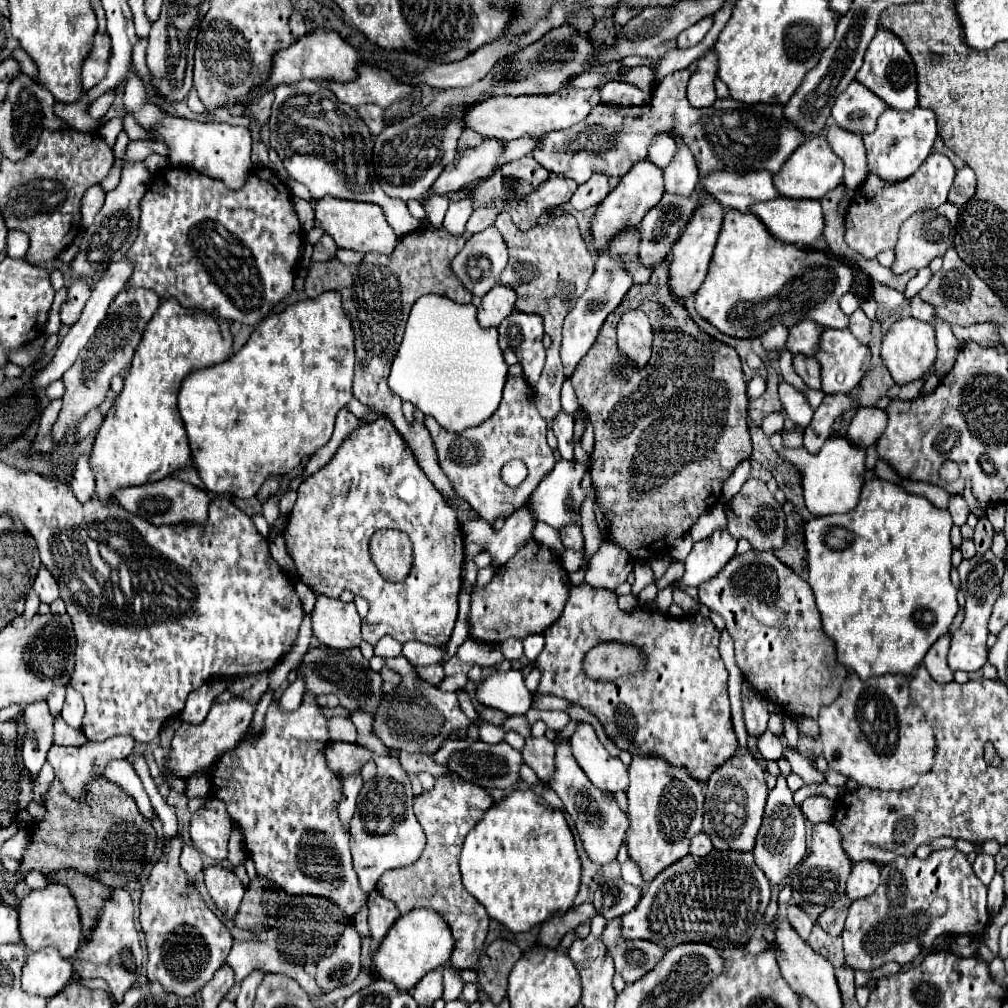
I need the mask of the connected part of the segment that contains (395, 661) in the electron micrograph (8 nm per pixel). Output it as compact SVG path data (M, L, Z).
M403 655L386 659L385 665L401 675L401 685L393 693L385 695L385 699L381 701L381 705L377 709L375 721L373 721L375 733L383 739L383 743L387 747L391 747L395 751L405 749L411 753L413 751L435 753L439 749L439 743L447 737L449 731L467 729L471 725L471 721L459 709L455 693L441 693L437 687L423 681L417 675L415 667Z

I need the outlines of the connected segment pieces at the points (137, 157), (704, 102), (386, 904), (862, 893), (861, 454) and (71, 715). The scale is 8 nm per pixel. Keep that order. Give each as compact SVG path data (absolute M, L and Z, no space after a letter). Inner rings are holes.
M129 141L127 151L121 159L121 167L125 167L125 163L141 163L149 153L167 155L167 147L161 141Z
M709 49L697 61L697 69L691 75L691 81L689 81L689 87L687 87L687 99L693 107L709 107L717 99L717 95L715 95L717 67L719 65L717 65L713 49Z
M373 891L369 895L367 909L369 909L369 931L371 931L371 937L377 943L381 943L381 939L385 937L387 929L391 927L391 923L395 923L395 919L399 917L399 909L395 907L395 903L391 903L391 899L385 899L377 891Z
M855 863L847 879L847 895L851 899L861 899L871 895L881 881L881 865L877 863Z
M829 437L817 455L807 453L805 449L781 449L781 457L791 461L803 479L803 497L807 509L815 515L833 515L855 509L859 501L859 491L863 487L865 475L865 449L847 443L845 437Z
M67 687L67 697L65 697L65 705L63 705L61 717L65 719L65 723L67 723L69 727L79 729L79 727L81 727L83 713L85 713L83 697L81 697L73 687Z

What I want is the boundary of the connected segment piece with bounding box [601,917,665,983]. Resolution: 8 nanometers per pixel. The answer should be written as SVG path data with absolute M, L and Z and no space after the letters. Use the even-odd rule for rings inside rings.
M621 917L607 921L601 939L615 961L615 971L627 981L635 983L663 957L665 949L645 939L623 939Z

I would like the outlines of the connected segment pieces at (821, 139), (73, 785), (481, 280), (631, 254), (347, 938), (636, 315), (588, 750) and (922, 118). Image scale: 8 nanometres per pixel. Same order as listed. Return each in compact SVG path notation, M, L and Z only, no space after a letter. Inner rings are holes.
M815 135L815 137L807 139L795 151L795 155L791 155L791 159L787 159L783 169L777 175L773 175L773 183L783 197L821 199L825 193L829 193L831 189L835 189L837 185L843 183L843 171L845 171L845 163L841 161L841 157L837 157L833 153L825 135Z
M115 735L111 739L105 741L87 741L81 747L61 747L61 745L53 745L51 751L47 753L47 761L53 765L55 769L55 777L61 781L63 789L67 791L69 797L73 799L85 799L87 797L87 787L93 783L93 779L103 775L103 767L111 761L111 759L123 759L133 751L135 741L129 735Z
M495 227L475 233L453 259L453 271L473 295L485 295L495 287L507 267L507 243Z
M637 225L625 227L623 231L619 231L619 235L615 235L611 239L611 243L603 251L603 255L607 255L613 261L623 263L623 267L631 275L633 283L647 283L651 271L647 271L647 267L643 267L643 263L639 259L639 243L641 243L639 227Z
M345 929L337 941L337 949L319 961L315 971L315 981L323 993L331 993L341 985L349 985L359 975L359 955L361 955L361 937L355 929Z
M640 309L623 315L617 325L619 349L631 359L635 367L643 367L652 353L653 328L648 317Z
M581 723L581 727L571 737L573 755L579 767L585 771L589 781L607 793L625 791L629 785L629 771L619 757L609 755L609 751L599 741L593 725Z
M915 107L911 111L887 109L877 121L877 129L869 135L863 135L869 171L875 171L881 179L891 183L901 181L913 175L917 167L927 159L935 139L937 139L937 115L931 109L921 107Z

